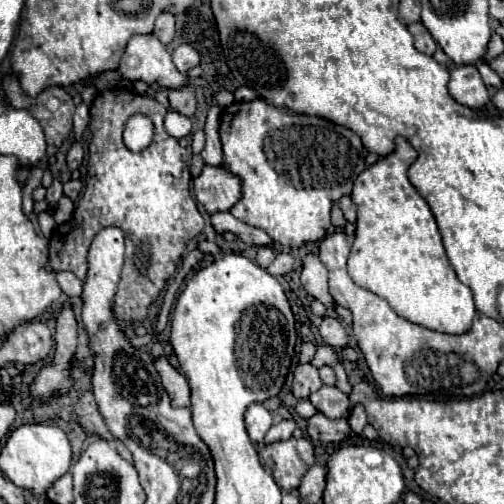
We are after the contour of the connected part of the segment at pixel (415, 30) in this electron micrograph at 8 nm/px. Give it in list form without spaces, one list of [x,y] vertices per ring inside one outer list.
[[[415,22],[415,24],[409,26],[409,32],[415,36],[415,46],[419,48],[419,52],[423,52],[427,56],[433,56],[435,48],[437,48],[437,42],[429,34],[429,30],[421,22]]]

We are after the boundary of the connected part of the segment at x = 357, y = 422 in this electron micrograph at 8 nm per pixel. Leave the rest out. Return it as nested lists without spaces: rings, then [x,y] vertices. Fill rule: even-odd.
[[[355,404],[353,410],[351,410],[351,414],[349,414],[349,426],[351,426],[351,430],[353,430],[355,434],[361,434],[363,428],[365,428],[365,424],[367,424],[365,408],[363,408],[361,404]]]

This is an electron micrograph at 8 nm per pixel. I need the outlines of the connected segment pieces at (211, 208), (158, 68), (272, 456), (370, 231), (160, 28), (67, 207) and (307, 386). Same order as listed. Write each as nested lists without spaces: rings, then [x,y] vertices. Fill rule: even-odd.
[[[205,164],[201,174],[197,178],[193,178],[193,192],[197,202],[203,206],[203,210],[207,214],[215,214],[215,212],[229,212],[239,200],[241,200],[241,178],[231,174],[227,170],[227,166],[219,164],[219,166],[209,166]]]
[[[153,34],[133,36],[129,40],[119,72],[123,78],[143,80],[147,84],[157,82],[169,90],[183,88],[189,82],[189,78],[175,68],[171,54]]]
[[[307,437],[273,442],[259,448],[259,456],[273,470],[275,482],[283,490],[295,490],[303,472],[315,464],[314,446]]]
[[[395,138],[395,150],[389,156],[379,158],[373,166],[365,168],[353,186],[351,200],[357,204],[357,222],[355,222],[355,242],[347,260],[347,272],[349,276],[361,286],[377,296],[385,298],[389,306],[403,316],[405,320],[411,320],[413,324],[447,332],[447,334],[463,334],[467,328],[471,328],[471,320],[475,316],[475,304],[471,290],[459,282],[455,270],[451,268],[441,234],[437,230],[435,218],[427,206],[427,202],[417,194],[417,190],[411,186],[407,178],[407,168],[415,160],[417,152],[407,144],[405,138]]]
[[[163,12],[157,22],[155,22],[155,30],[153,34],[163,42],[163,44],[169,44],[175,36],[175,16],[169,14],[169,12]]]
[[[65,194],[61,196],[61,200],[57,202],[57,206],[53,208],[53,218],[55,218],[55,222],[57,224],[63,224],[63,222],[67,222],[71,216],[73,216],[73,202],[71,202],[71,198],[67,198]]]
[[[299,364],[293,372],[293,396],[297,400],[309,398],[313,392],[317,392],[323,386],[319,378],[319,370],[313,364]]]

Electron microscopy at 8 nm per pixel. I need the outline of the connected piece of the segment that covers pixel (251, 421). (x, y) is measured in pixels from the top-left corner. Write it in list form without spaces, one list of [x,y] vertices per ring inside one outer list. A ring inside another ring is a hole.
[[[249,404],[247,410],[245,410],[245,428],[247,428],[247,434],[249,438],[259,444],[263,442],[267,430],[271,428],[273,424],[273,418],[271,418],[271,412],[263,408],[263,404]]]

